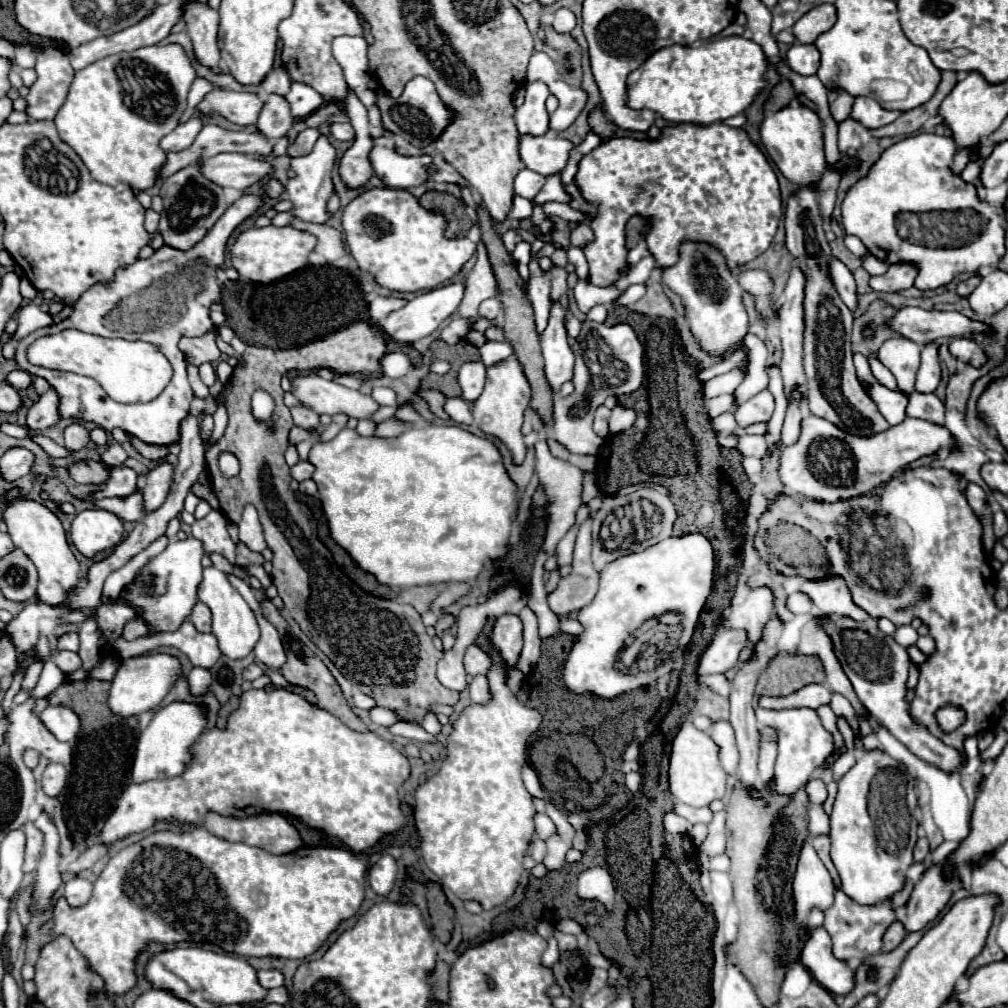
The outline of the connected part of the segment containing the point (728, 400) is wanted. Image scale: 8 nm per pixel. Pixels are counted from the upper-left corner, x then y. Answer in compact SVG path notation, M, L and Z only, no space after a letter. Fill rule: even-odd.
M719 395L715 399L709 399L709 401L705 401L705 411L709 417L717 417L725 411L735 411L733 397L731 395Z

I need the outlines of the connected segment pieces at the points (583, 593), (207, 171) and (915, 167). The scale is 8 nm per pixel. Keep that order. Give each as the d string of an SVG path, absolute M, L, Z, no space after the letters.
M587 517L577 531L573 571L561 577L555 591L547 595L547 603L555 615L569 615L589 605L597 593L599 573L591 567L591 517Z
M219 153L215 157L199 161L199 171L205 179L219 187L231 187L243 191L259 183L265 175L271 175L271 165L259 159L247 159L241 153Z
M929 133L907 137L881 153L881 157L869 167L867 175L847 191L841 205L841 225L845 233L859 237L869 253L881 261L915 263L919 267L915 287L921 291L947 285L959 273L973 273L991 267L1005 253L1005 231L999 215L1001 205L979 201L975 185L967 185L951 173L949 163L955 151L957 147L951 137Z

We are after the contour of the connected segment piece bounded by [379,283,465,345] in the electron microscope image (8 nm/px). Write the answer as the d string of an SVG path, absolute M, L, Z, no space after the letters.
M453 283L453 285L439 287L439 289L429 291L429 293L421 293L421 295L417 295L417 297L413 297L411 301L407 301L405 307L401 307L401 309L389 313L389 315L385 317L385 321L379 323L379 331L381 331L389 341L393 339L395 343L401 343L401 345L403 345L403 343L415 343L417 339L423 339L423 337L431 335L435 329L439 329L441 325L445 325L445 323L453 317L455 309L457 309L457 305L459 305L459 301L461 301L463 289L465 289L463 283Z

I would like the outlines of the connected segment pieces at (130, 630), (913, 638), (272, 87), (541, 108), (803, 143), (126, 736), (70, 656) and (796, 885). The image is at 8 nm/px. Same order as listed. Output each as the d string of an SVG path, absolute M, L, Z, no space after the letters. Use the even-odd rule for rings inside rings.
M129 621L129 623L125 623L125 627L123 627L123 639L125 639L125 641L133 641L133 639L141 637L145 631L147 631L147 627L145 627L141 621Z
M903 625L903 627L899 627L897 631L895 631L895 635L893 635L893 639L901 645L901 647L911 647L911 645L915 645L917 643L917 631L911 627L911 625Z
M277 67L269 73L269 77L265 79L265 85L261 85L261 89L265 89L267 93L287 95L289 85L291 85L291 79L289 79L289 73L285 71L285 67Z
M525 81L525 101L515 111L519 133L545 135L549 131L549 113L545 109L545 99L549 97L549 87L543 81Z
M787 105L773 115L765 115L759 133L769 157L789 181L801 185L801 181L809 181L809 177L817 177L817 181L823 177L827 165L823 155L823 123L815 111L803 105Z
M81 681L65 683L55 693L49 695L51 705L69 705L81 717L81 735L73 753L73 773L65 791L65 821L73 839L81 845L87 835L97 835L105 817L115 809L121 795L121 779L129 779L129 769L133 763L133 745L137 733L133 733L135 717L121 719L109 713L105 697L109 691L109 681Z
M61 651L61 653L57 655L57 659L55 659L55 665L57 665L61 671L65 671L65 673L73 673L73 671L77 671L77 669L81 667L81 659L79 659L77 653Z
M805 841L799 853L799 863L797 863L797 873L793 879L793 897L795 897L795 911L797 917L807 915L813 907L821 907L823 911L833 905L833 881L829 877L829 871L825 869L823 861L817 857L811 841Z

